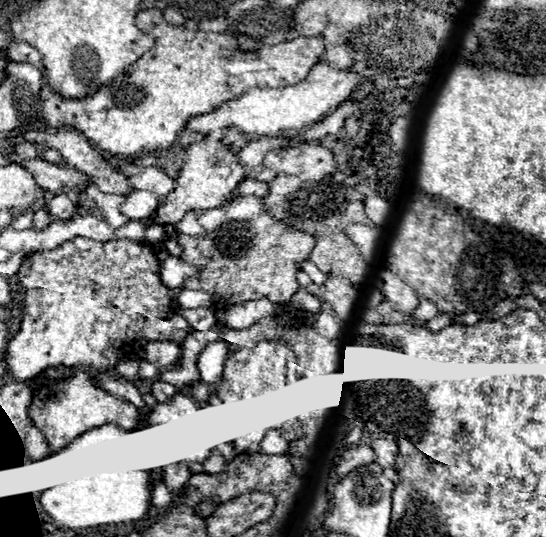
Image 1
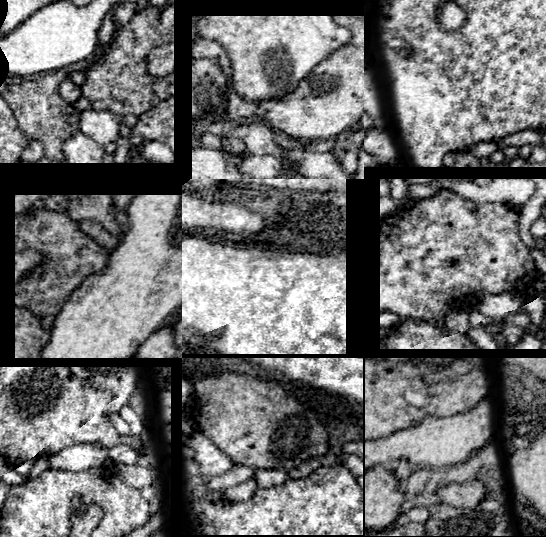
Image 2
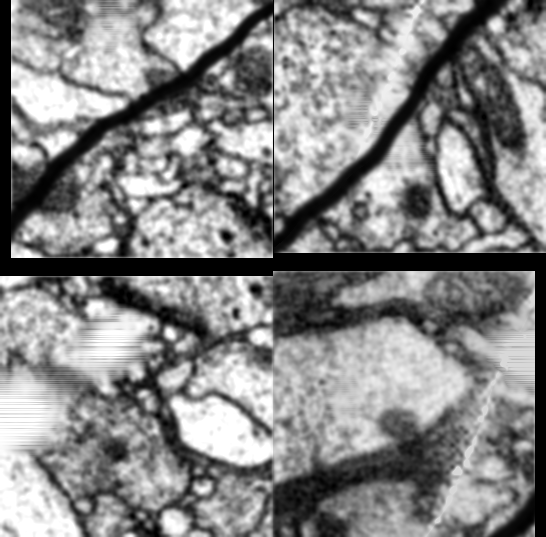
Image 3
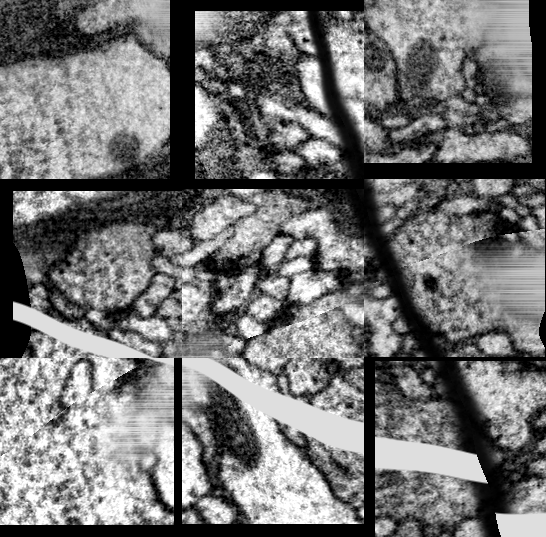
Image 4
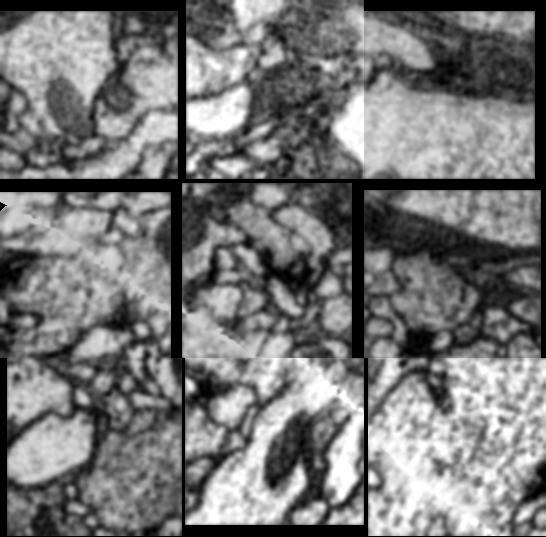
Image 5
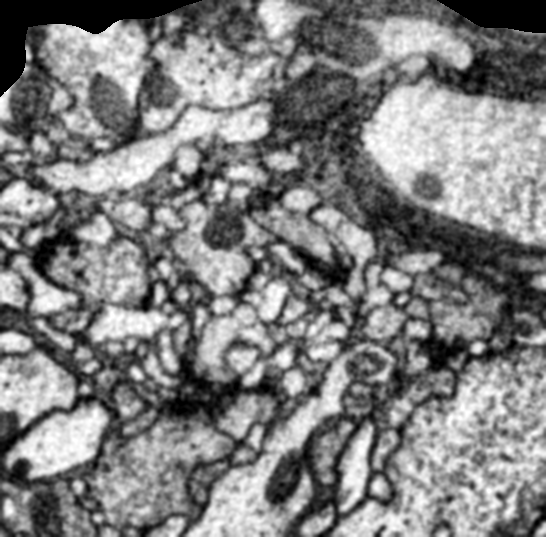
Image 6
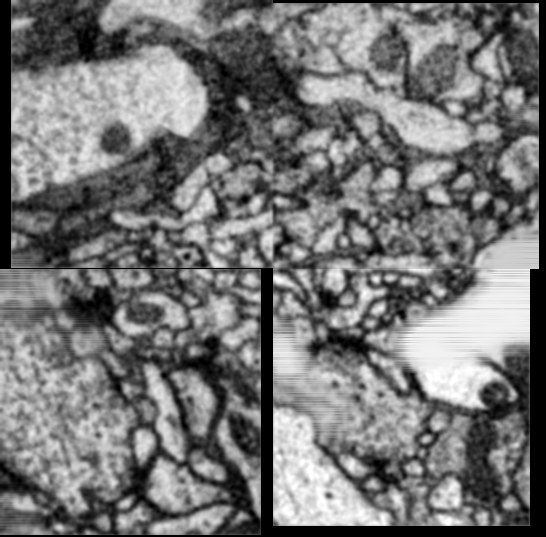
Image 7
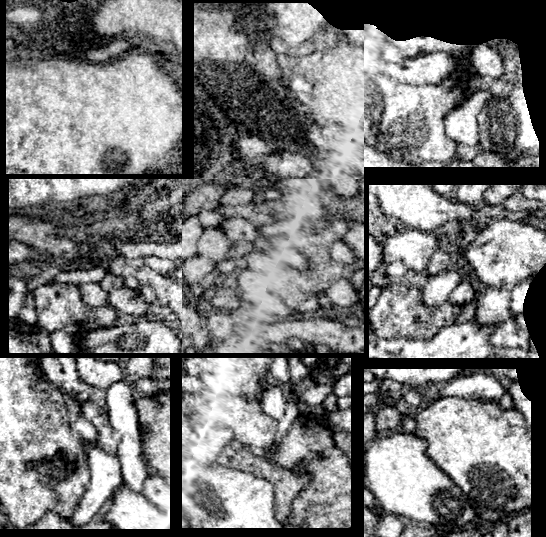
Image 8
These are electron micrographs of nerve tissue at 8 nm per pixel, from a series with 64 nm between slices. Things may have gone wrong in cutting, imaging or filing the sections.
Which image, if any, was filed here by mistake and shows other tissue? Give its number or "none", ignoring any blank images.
none

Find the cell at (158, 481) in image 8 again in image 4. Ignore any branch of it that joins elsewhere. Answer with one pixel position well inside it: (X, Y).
(218, 513)

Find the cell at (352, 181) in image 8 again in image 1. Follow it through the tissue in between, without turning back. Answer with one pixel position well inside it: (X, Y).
(211, 172)

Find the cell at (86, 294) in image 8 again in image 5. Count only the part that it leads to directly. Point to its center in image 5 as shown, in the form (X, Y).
(379, 328)

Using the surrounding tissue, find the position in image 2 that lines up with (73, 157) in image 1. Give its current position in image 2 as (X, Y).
(258, 144)

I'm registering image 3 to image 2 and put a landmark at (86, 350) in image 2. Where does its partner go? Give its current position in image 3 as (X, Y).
(40, 529)

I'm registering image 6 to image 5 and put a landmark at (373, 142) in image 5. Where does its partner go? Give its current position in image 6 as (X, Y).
(418, 143)

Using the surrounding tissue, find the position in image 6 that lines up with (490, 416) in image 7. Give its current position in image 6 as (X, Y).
(32, 485)

